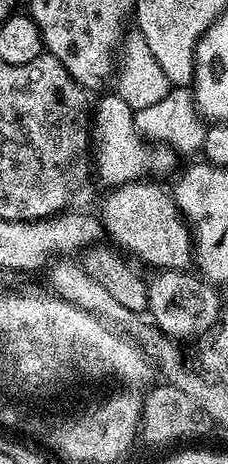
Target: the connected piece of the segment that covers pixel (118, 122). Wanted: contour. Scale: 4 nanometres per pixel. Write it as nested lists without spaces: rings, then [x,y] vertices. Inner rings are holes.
[[[116,95],[103,98],[98,105],[96,102],[92,110],[91,161],[95,166],[95,177],[98,177],[105,187],[140,181],[153,175],[149,173],[172,174],[178,168],[178,154],[166,144],[154,143],[143,137],[134,125],[134,114],[135,110]]]

